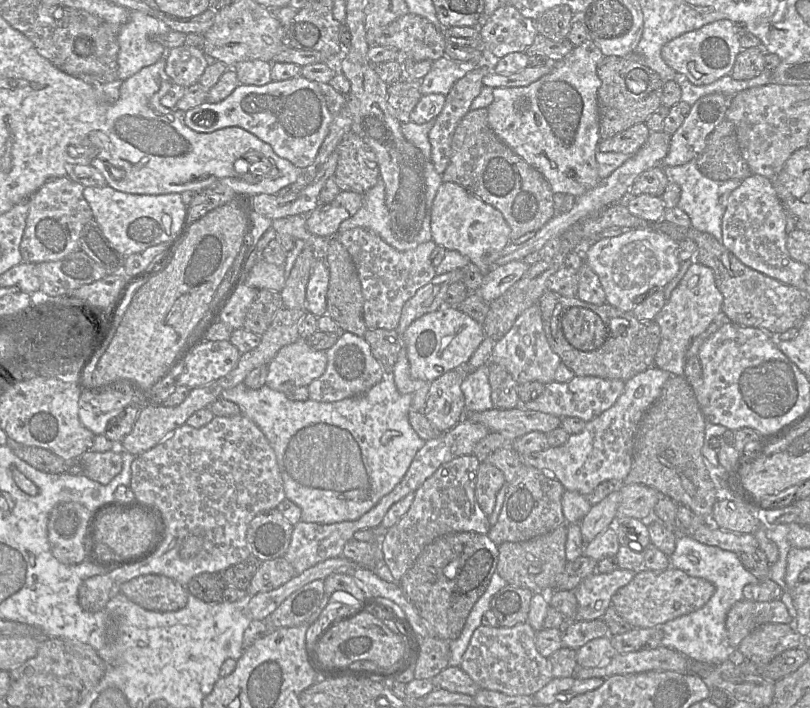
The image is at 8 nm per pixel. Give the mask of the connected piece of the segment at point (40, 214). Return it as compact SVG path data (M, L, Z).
M65 176L47 181L30 197L26 228L20 243L23 261L34 264L57 261L80 250L80 233L93 218L91 208L83 196L83 189L82 184Z

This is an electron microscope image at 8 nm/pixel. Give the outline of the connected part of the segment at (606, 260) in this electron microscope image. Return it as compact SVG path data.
M649 227L627 229L619 236L598 239L590 244L582 254L585 263L598 275L607 303L624 312L632 312L645 296L655 290L663 289L678 274L681 266L678 257L678 242Z

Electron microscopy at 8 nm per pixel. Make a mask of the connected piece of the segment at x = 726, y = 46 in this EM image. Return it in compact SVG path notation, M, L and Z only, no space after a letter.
M717 20L667 42L661 49L661 57L670 68L684 75L690 83L697 86L708 85L730 74L742 49L739 38L732 21Z

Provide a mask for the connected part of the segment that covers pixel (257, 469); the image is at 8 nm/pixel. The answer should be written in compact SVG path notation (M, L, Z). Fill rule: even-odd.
M243 414L233 417L215 416L209 424L199 429L193 428L188 424L178 427L164 441L135 457L131 464L130 488L133 491L137 501L154 508L160 513L166 529L165 540L158 551L149 558L135 564L109 570L109 572L105 574L95 575L83 581L78 589L78 602L80 607L86 612L95 613L104 609L109 600L120 593L120 586L123 583L138 576L149 574L163 575L179 582L182 586L186 587L188 582L198 574L205 572L220 573L226 570L228 567L246 560L252 555L246 540L246 533L250 522L259 513L277 508L278 505L286 498L283 481L274 450L272 449L268 439L263 434L261 429Z

